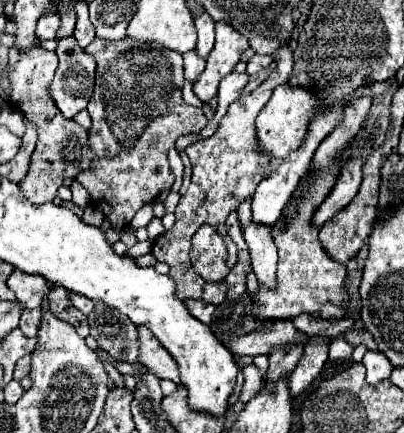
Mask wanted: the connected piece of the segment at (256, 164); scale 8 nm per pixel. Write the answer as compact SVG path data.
M288 45L280 47L278 53L274 55L274 59L276 59L274 73L270 73L270 77L260 87L256 87L252 93L240 97L238 101L234 101L228 107L216 133L204 141L196 141L190 147L186 147L186 155L190 157L190 163L192 163L192 185L186 191L186 195L180 197L180 203L176 207L176 225L170 231L166 231L164 235L160 235L152 247L152 255L158 261L168 263L168 267L170 267L168 275L174 277L180 299L194 297L194 299L204 299L206 303L212 303L212 305L220 305L222 299L226 297L228 287L224 281L218 281L218 283L204 281L192 269L192 263L188 259L190 241L192 241L192 235L196 233L196 229L200 225L208 223L216 229L219 235L222 235L228 252L226 261L228 267L234 267L237 263L237 247L226 233L226 217L232 211L236 211L242 201L246 201L248 197L254 195L258 183L268 175L268 167L272 161L272 157L262 155L258 151L254 119L260 113L260 109L268 103L272 91L278 85L288 83L288 79L292 75L292 51L288 49Z

